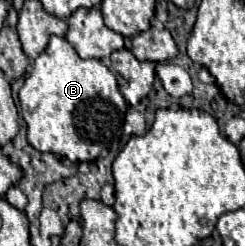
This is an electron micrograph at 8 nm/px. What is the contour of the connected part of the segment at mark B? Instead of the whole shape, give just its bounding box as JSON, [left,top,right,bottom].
[18,37,128,163]

